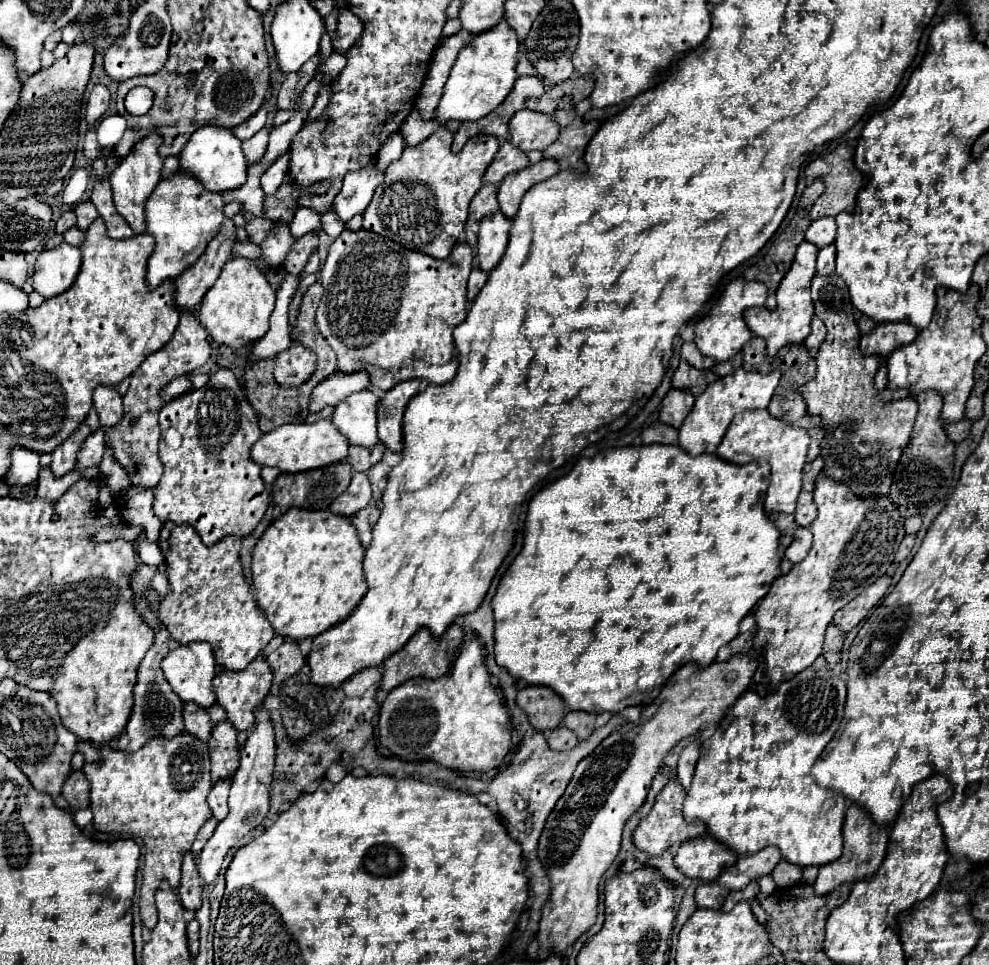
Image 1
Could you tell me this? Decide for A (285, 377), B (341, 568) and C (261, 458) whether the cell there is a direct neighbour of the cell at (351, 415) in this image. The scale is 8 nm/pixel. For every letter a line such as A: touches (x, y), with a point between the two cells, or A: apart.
A: apart
B: apart
C: touches (340, 432)

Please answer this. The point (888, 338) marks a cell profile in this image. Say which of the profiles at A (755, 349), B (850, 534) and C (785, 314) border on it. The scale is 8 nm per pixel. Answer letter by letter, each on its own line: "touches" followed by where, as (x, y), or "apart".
A: apart
B: apart
C: apart

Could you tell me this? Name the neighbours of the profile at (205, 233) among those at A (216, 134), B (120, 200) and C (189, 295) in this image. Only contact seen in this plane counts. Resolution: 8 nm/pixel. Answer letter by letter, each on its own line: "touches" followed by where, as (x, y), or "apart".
A: touches (200, 181)
B: touches (146, 202)
C: touches (203, 251)

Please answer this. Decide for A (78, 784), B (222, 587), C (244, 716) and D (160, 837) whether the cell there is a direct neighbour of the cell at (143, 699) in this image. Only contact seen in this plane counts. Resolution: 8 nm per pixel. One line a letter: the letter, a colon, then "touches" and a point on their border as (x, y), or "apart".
A: apart
B: touches (167, 630)
C: apart
D: touches (144, 744)

